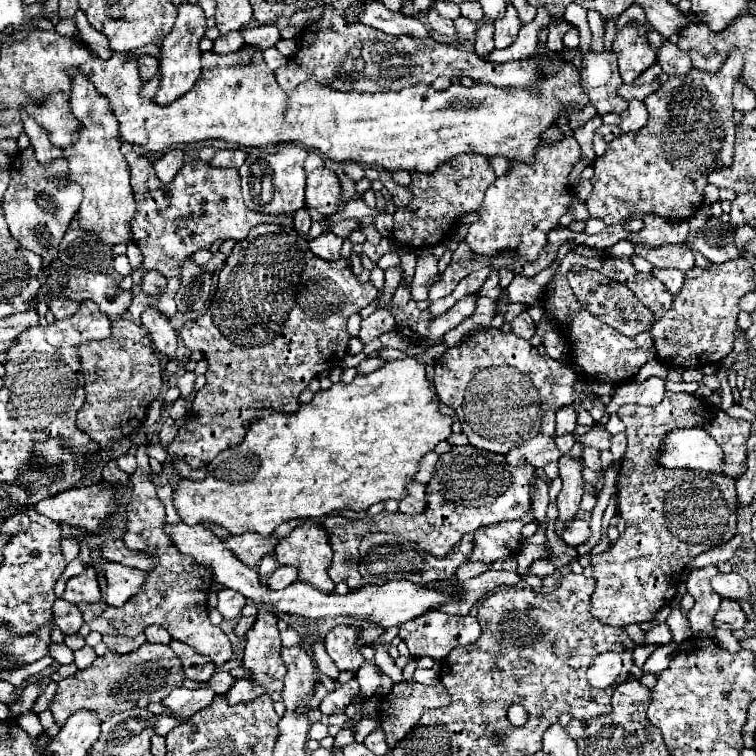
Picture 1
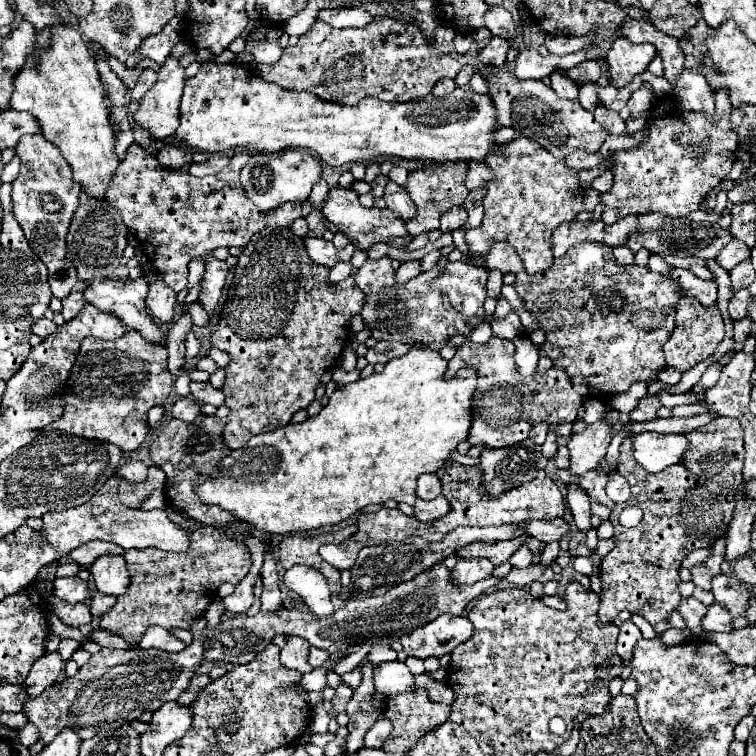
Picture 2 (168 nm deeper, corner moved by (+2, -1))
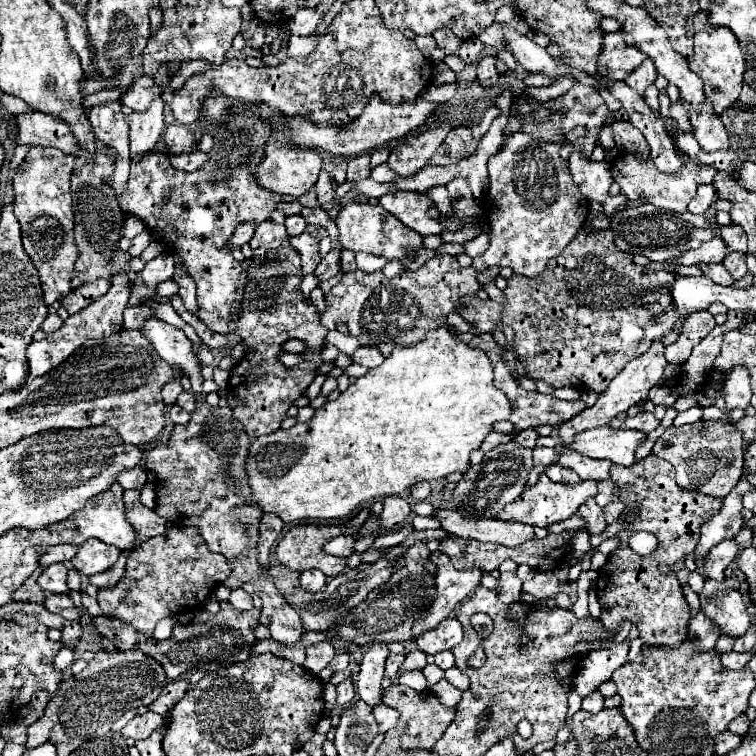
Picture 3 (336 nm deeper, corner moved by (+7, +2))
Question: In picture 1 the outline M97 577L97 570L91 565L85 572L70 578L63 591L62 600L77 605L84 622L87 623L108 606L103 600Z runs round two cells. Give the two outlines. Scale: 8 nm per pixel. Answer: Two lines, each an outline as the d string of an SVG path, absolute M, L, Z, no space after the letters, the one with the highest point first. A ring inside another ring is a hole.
M93 565L78 576L73 576L67 582L62 600L73 605L101 602L103 600L103 592L101 592L97 577L97 570Z
M104 600L96 603L79 603L76 604L78 610L82 614L84 622L89 622L91 619L96 618L97 615L101 614L105 610L107 603Z

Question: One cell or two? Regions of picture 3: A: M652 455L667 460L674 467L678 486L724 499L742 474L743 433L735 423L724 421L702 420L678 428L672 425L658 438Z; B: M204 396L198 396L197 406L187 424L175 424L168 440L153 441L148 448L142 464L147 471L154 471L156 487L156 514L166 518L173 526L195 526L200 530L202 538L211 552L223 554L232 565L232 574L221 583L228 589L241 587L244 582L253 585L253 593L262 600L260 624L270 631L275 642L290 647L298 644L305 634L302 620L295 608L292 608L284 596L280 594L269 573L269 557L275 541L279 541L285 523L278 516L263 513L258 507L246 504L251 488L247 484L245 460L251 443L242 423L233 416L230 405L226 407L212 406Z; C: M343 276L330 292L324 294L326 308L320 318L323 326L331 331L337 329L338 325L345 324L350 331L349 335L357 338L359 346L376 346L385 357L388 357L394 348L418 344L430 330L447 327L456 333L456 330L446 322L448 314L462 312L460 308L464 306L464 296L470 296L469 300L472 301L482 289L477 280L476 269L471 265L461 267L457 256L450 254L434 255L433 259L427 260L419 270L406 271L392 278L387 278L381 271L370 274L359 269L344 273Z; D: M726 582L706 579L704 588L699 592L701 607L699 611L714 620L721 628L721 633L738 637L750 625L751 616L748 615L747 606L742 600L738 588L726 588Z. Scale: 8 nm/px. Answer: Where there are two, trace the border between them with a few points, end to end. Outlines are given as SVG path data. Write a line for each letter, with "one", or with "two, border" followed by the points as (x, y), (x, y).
A: one
B: two, border (263, 513), (258, 523), (256, 559), (258, 565), (263, 570), (268, 571)
C: one
D: one

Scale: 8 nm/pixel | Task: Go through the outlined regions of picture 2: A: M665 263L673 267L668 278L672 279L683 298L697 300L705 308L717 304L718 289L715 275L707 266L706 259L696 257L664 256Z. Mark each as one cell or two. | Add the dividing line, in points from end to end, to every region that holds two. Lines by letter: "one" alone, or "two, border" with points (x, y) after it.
A: two, border (673, 268), (686, 268), (700, 278), (713, 280)

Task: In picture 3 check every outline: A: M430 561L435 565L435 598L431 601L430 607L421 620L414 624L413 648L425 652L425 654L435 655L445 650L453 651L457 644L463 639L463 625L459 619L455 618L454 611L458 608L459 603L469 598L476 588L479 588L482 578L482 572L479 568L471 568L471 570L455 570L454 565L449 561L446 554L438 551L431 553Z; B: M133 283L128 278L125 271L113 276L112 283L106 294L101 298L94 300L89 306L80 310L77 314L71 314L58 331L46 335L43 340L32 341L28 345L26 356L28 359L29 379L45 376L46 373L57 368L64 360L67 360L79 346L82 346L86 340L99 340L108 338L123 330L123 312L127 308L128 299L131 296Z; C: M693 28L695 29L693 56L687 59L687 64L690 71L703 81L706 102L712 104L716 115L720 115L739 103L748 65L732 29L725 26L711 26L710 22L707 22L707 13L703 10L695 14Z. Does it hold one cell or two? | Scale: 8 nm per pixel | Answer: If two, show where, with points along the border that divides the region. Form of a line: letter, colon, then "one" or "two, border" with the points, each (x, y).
A: two, border (453, 614), (448, 615), (440, 623), (423, 631), (413, 639)
B: one
C: one

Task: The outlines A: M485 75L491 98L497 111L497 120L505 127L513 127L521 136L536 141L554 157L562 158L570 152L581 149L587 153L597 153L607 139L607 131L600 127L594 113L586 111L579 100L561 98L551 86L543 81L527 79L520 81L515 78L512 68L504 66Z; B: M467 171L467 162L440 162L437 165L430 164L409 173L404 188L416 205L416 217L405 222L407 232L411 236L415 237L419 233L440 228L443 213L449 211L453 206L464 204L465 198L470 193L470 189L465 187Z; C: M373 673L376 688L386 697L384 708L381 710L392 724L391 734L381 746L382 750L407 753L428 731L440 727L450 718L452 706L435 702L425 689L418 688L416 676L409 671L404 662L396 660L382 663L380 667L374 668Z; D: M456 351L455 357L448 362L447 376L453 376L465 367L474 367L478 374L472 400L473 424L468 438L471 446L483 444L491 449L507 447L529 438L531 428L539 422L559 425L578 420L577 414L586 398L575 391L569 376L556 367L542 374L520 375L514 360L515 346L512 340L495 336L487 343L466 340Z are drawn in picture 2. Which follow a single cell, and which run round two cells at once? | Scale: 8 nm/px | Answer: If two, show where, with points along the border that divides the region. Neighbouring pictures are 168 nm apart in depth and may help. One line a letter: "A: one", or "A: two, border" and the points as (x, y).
A: one
B: one
C: two, border (417, 688), (412, 688), (386, 698)
D: one

